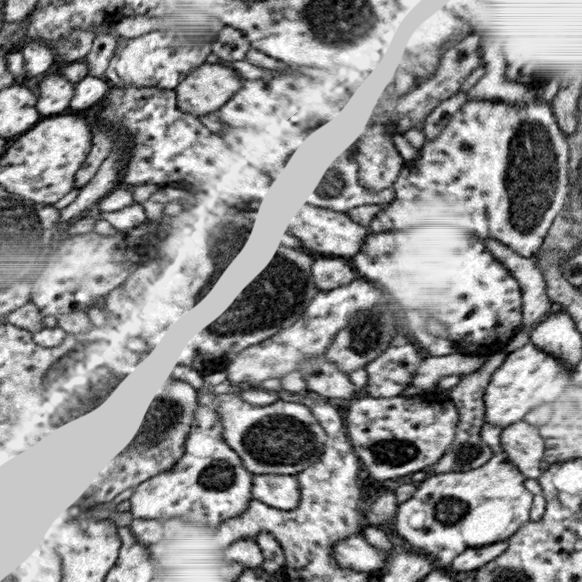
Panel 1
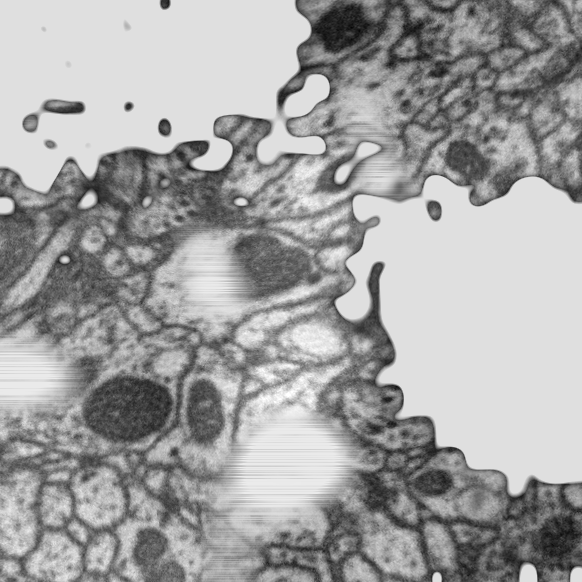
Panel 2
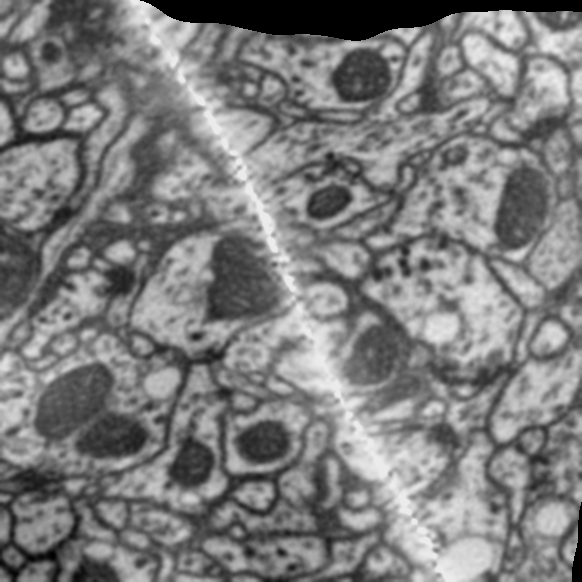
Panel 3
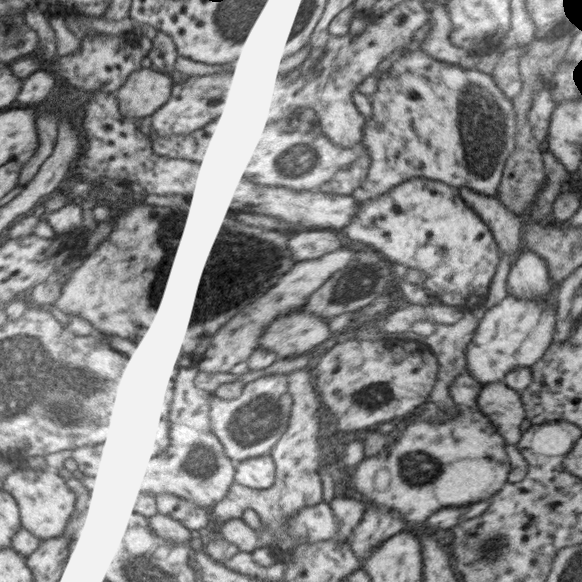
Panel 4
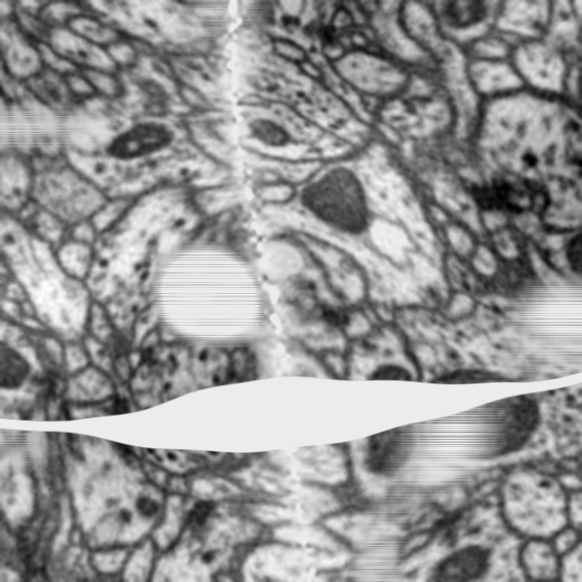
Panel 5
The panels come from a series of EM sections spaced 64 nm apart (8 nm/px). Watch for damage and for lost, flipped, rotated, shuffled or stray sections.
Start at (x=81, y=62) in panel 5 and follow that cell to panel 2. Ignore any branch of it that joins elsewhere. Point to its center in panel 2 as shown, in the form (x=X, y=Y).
(x=561, y=49)

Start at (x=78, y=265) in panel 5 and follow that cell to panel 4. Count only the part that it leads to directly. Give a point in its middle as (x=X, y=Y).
(x=529, y=277)

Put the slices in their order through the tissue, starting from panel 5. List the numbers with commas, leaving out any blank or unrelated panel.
5, 2, 3, 4, 1

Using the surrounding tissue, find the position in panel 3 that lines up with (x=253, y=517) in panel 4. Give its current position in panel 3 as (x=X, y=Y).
(x=243, y=539)

